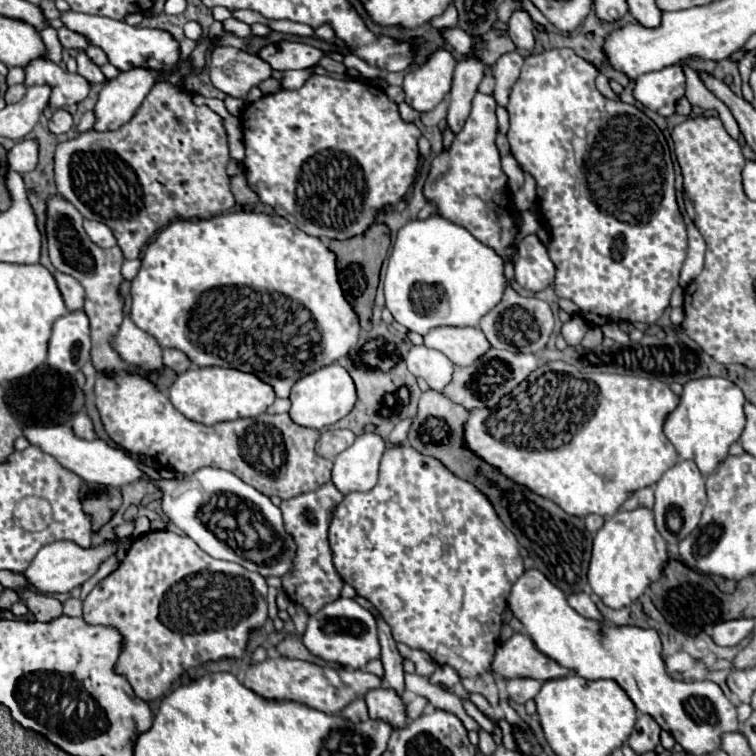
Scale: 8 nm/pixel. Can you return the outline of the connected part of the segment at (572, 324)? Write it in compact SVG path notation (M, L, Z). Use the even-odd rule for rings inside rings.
M573 314L573 316L561 326L561 336L565 338L565 342L567 342L569 346L579 346L581 340L583 340L583 336L585 336L585 332L587 332L587 326L585 326L583 318L577 316L577 314Z

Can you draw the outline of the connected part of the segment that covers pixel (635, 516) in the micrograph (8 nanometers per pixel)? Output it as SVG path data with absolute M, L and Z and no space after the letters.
M641 506L635 510L619 510L607 518L593 540L593 554L589 564L589 584L593 592L609 608L623 608L633 604L645 588L659 580L667 562L667 542L655 526L653 510Z

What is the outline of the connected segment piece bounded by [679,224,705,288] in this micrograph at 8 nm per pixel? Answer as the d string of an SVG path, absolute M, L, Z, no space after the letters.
M695 224L687 226L687 234L689 234L689 250L687 250L687 258L681 270L681 288L685 288L689 282L693 282L701 270L703 270L703 256L705 256L705 240L699 234L699 230L695 228Z

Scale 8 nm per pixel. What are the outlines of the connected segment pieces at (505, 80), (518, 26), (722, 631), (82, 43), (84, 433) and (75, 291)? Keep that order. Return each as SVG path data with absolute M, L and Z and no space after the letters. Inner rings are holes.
M515 50L505 52L493 66L493 76L495 76L495 92L493 98L497 100L497 104L505 106L507 104L507 96L511 86L515 84L515 80L519 78L523 66L523 56Z
M515 12L509 20L509 36L515 42L519 50L533 50L535 38L533 38L533 22L527 12Z
M735 618L735 620L727 620L721 624L713 626L711 638L715 644L719 646L735 646L739 644L749 632L753 632L753 618Z
M65 26L57 30L59 34L59 42L65 50L77 50L77 52L83 52L87 48L87 40L81 36L81 34L75 34L71 30L67 30Z
M87 412L75 414L71 426L73 426L75 434L77 434L79 438L83 438L83 440L95 440L95 438L97 438L97 434L95 434L95 430L93 430L93 422L91 422L91 418L87 416Z
M55 272L53 276L55 276L55 282L57 282L57 286L59 286L61 294L63 294L67 310L69 312L71 310L81 310L83 308L83 298L85 298L83 296L83 286L75 278L71 278L71 276L63 274L63 272Z

